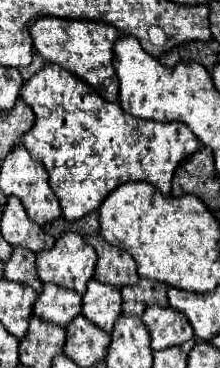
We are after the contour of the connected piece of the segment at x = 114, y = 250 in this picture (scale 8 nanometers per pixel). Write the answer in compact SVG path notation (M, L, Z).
M99 234L87 236L85 240L97 250L97 256L99 256L97 266L95 266L95 280L113 284L117 288L137 284L139 274L137 274L135 260L129 252L125 252L117 246L111 246Z

